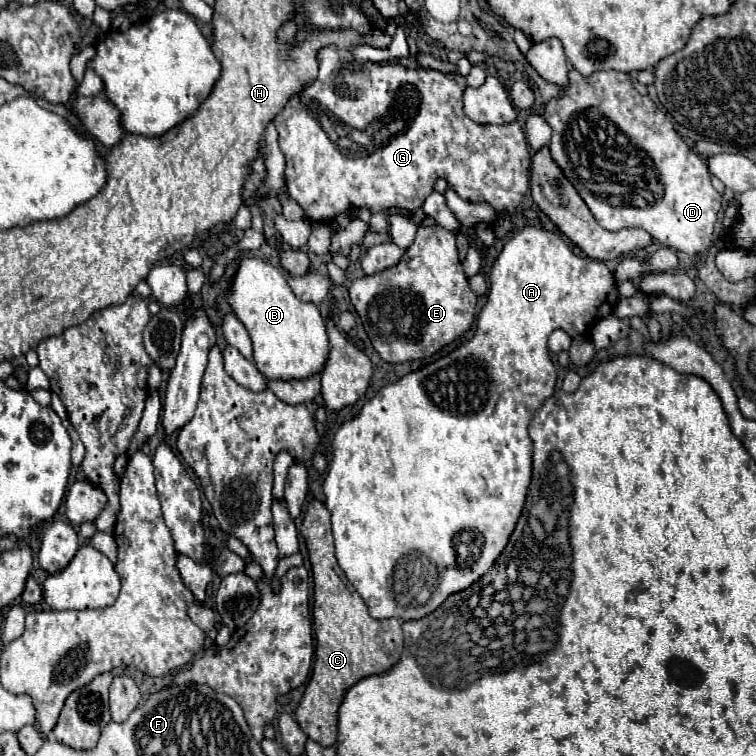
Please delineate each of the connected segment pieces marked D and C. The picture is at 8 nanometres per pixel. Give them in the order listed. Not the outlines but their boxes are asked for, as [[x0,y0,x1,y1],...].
[[543,69,721,253],[295,501,403,747]]

